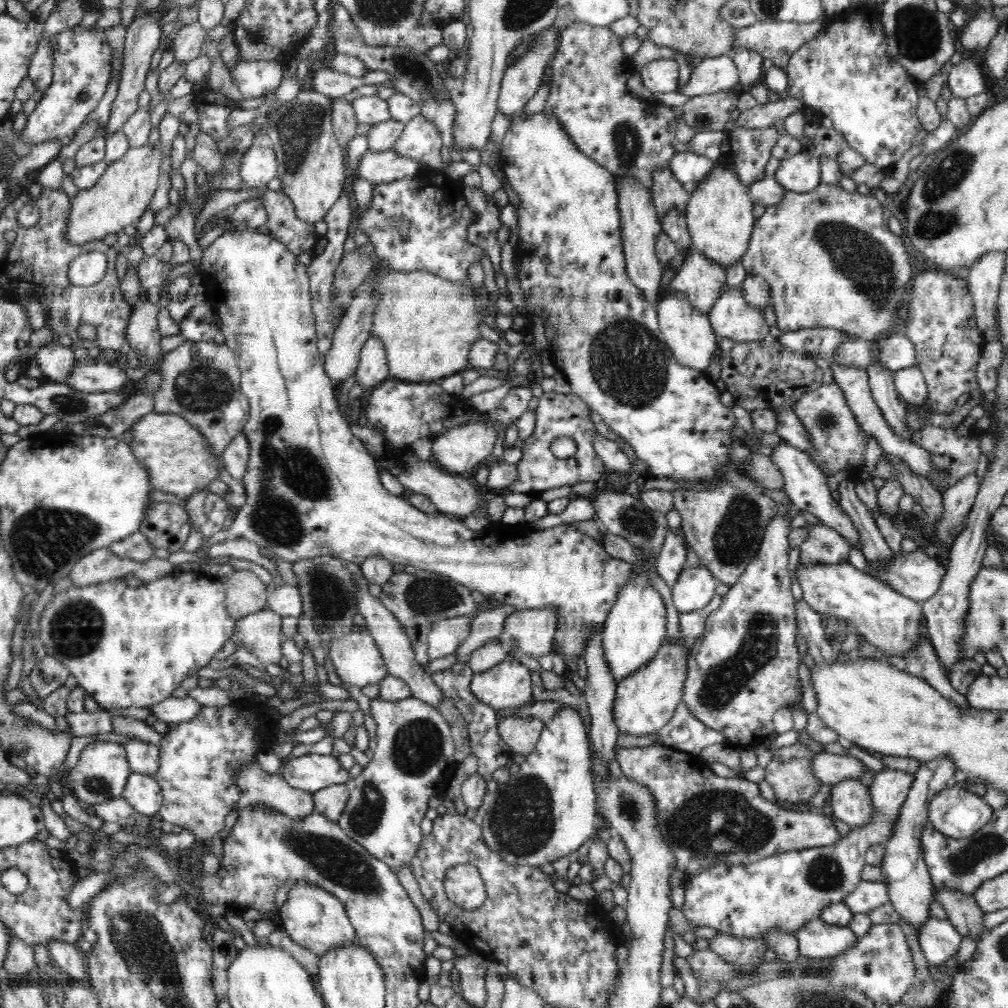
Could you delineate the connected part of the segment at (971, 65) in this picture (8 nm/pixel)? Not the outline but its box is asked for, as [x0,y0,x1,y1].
[947,55,986,99]

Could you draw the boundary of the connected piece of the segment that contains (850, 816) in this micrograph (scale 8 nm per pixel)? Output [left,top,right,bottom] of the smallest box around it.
[830,778,872,827]

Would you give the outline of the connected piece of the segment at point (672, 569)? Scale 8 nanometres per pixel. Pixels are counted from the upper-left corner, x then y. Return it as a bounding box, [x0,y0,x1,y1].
[655,529,688,589]

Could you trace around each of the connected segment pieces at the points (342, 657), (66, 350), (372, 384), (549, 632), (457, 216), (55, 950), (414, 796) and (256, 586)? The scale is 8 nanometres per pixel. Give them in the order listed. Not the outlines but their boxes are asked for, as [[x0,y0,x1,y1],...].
[[330,626,389,689],[33,341,77,384],[355,336,389,393],[498,608,558,659],[357,169,485,283],[47,940,87,984],[337,696,458,874],[225,569,268,621]]

